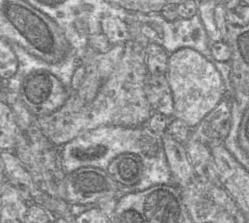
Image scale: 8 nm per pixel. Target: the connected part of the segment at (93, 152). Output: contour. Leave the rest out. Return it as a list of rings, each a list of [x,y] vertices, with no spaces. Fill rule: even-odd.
[[[101,126],[76,137],[59,148],[61,164],[65,174],[80,168],[92,167],[106,171],[110,162],[120,154],[132,153],[140,157],[143,173],[140,181],[127,186],[119,184],[119,194],[144,191],[155,185],[173,185],[172,173],[164,152],[162,135],[156,134],[146,126],[135,128],[121,126]],[[79,149],[84,149],[87,158],[79,155]]]

